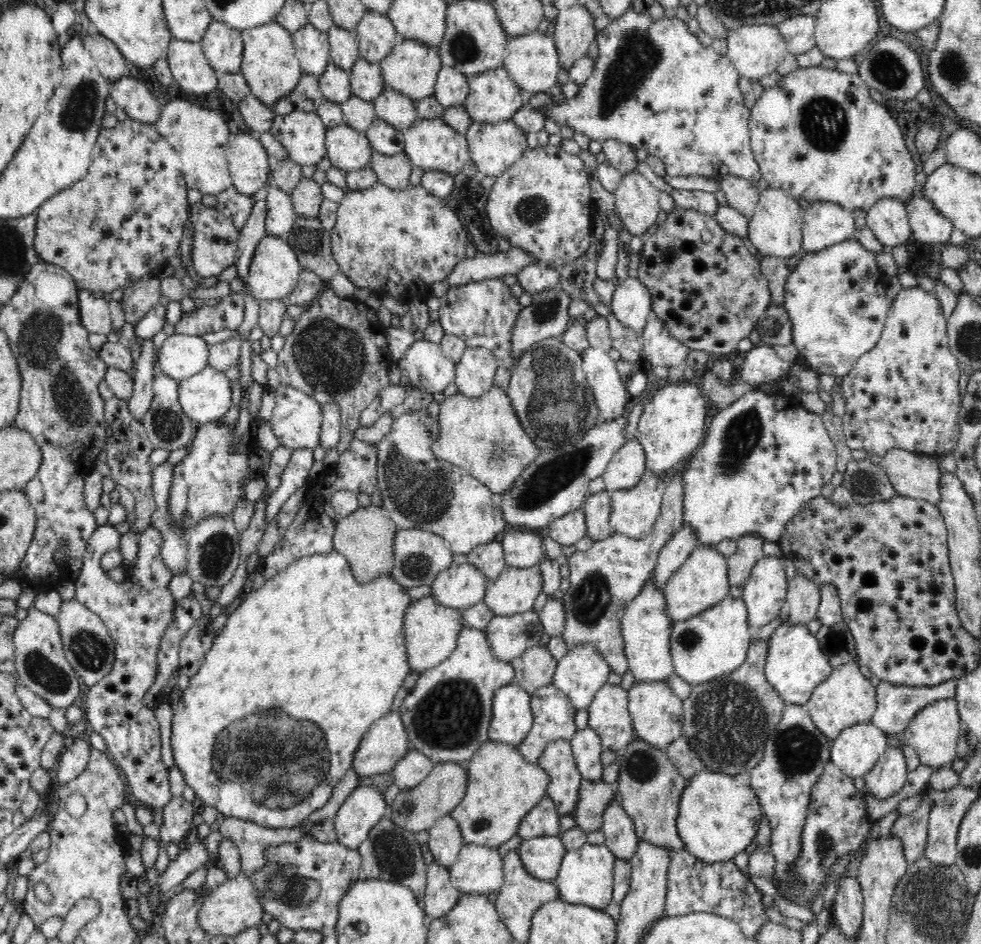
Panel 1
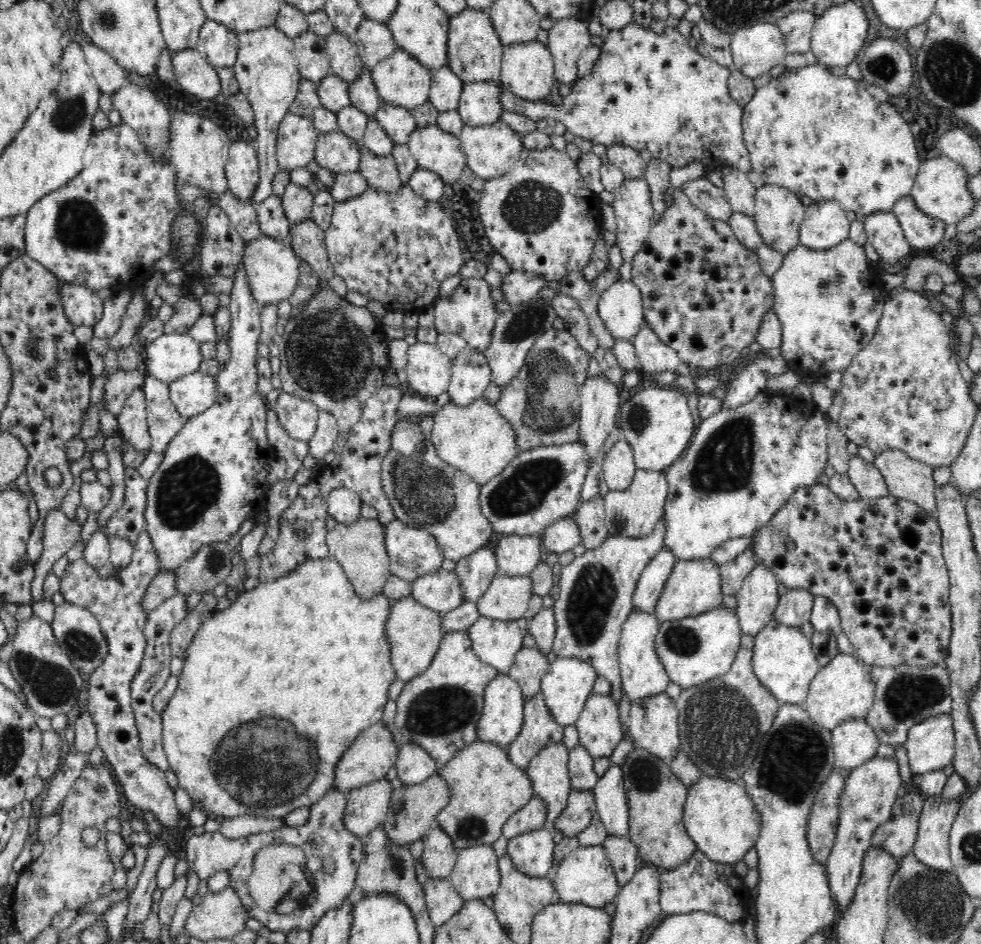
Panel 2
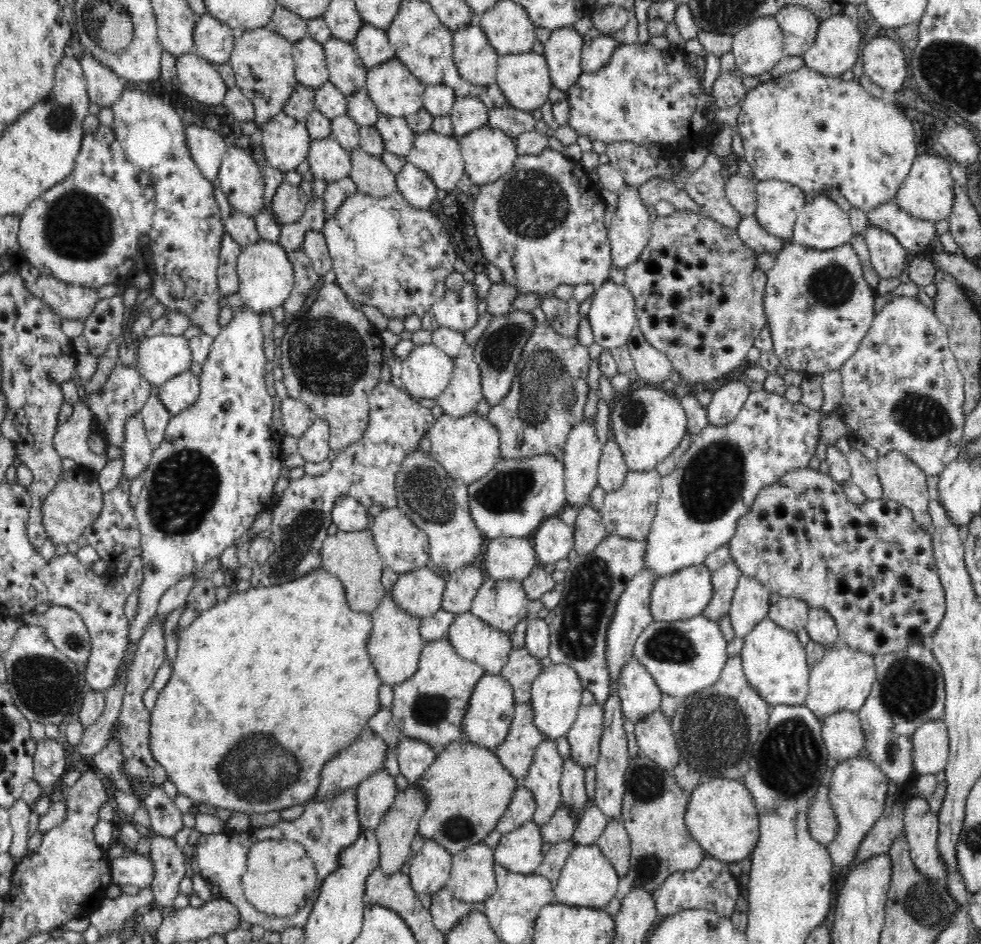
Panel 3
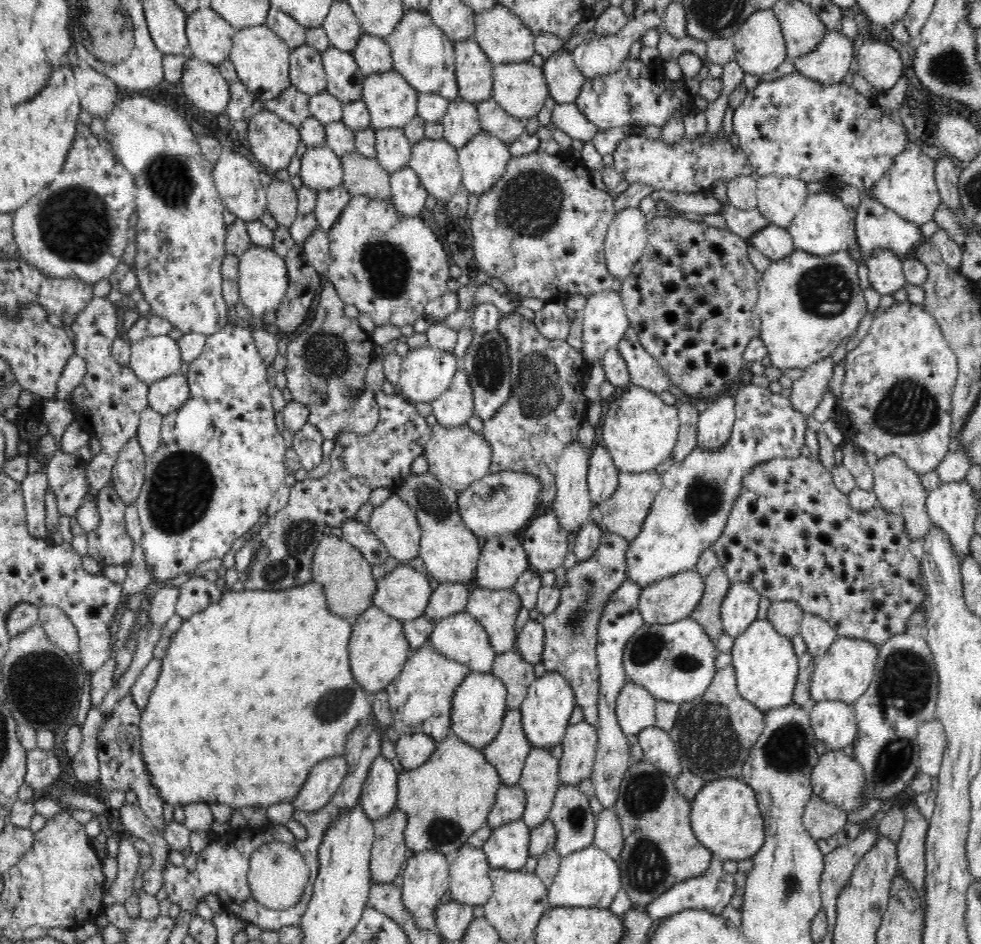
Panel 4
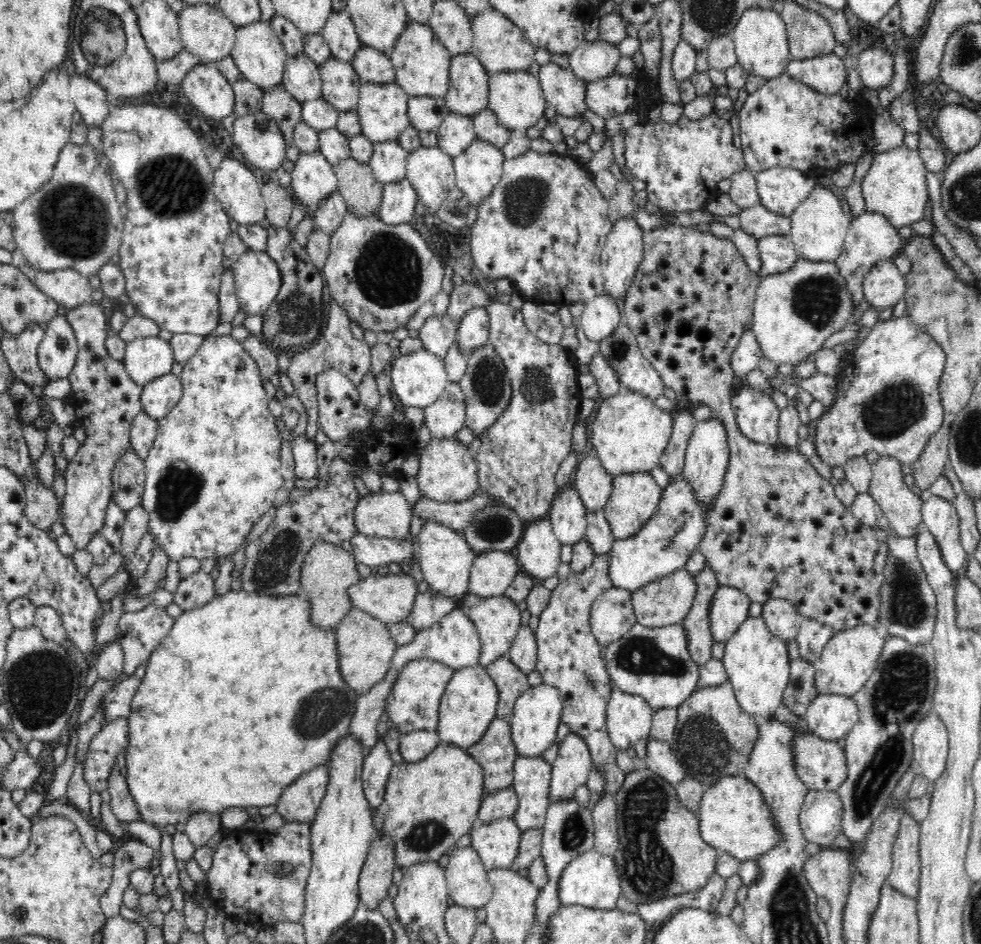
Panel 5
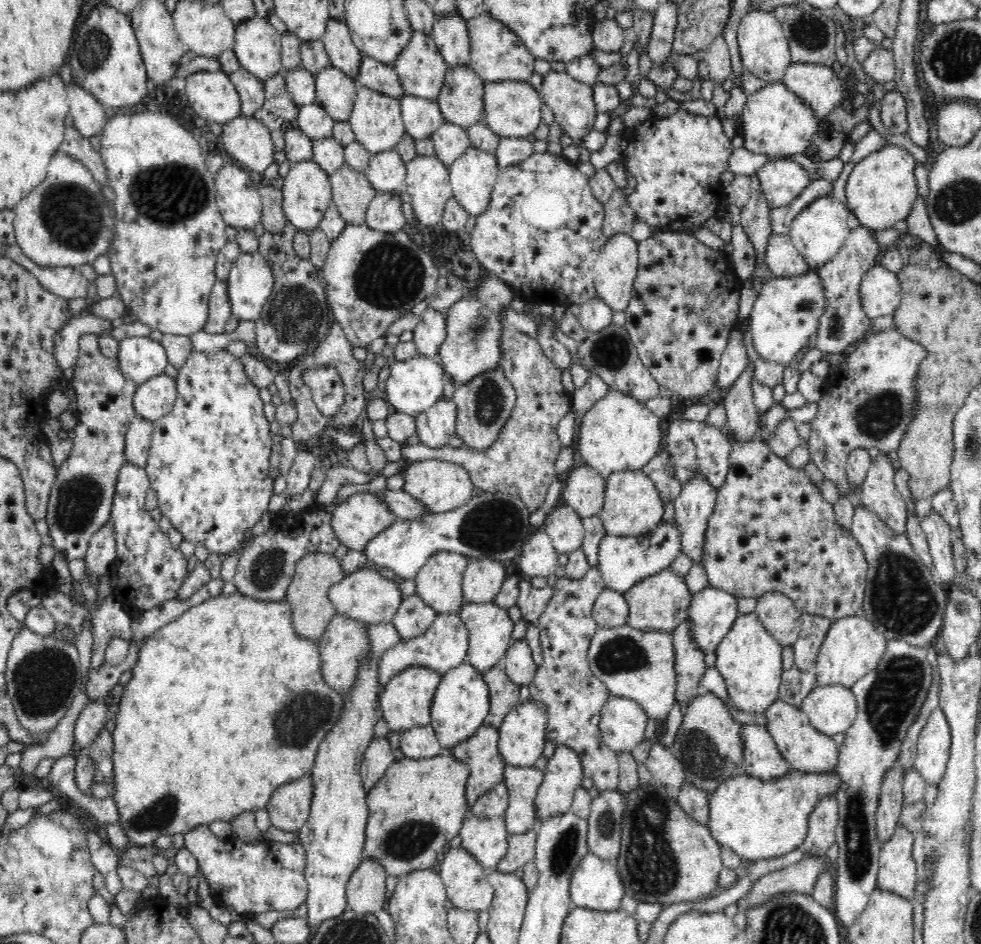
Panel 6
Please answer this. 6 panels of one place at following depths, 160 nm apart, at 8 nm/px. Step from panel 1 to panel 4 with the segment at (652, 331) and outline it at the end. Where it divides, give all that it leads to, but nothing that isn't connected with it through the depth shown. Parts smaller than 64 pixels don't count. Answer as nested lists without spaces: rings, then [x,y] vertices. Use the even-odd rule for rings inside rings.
[[[631,326],[626,330],[616,348],[624,357],[630,373],[631,385],[636,385],[659,395],[670,388],[670,377],[660,363],[648,354],[638,340],[636,330]]]

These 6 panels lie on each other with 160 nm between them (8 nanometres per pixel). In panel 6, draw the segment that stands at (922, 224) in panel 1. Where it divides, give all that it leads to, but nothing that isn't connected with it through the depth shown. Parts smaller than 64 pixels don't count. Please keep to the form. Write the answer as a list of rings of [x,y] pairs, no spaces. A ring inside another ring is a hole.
[[[862,224],[852,229],[838,254],[816,269],[816,273],[820,275],[824,283],[826,311],[818,324],[815,346],[827,352],[828,355],[842,353],[847,345],[854,343],[865,334],[872,322],[864,313],[859,293],[864,274],[878,264],[878,257],[884,252],[872,235],[872,231]]]

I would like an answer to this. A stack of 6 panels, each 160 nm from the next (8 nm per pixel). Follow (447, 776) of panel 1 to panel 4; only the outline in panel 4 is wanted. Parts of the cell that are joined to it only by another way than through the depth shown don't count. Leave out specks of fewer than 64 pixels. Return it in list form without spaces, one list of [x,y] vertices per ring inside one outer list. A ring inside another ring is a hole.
[[[394,807],[385,817],[373,821],[375,840],[370,856],[370,884],[392,883],[406,860],[404,830],[408,815]]]

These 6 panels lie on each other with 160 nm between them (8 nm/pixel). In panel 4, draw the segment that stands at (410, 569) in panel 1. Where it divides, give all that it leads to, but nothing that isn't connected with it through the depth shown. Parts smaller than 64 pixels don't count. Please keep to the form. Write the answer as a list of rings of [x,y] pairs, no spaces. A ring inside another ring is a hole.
[[[396,493],[386,502],[382,502],[380,506],[374,506],[374,511],[367,526],[375,534],[376,538],[384,544],[388,555],[395,558],[401,564],[420,557],[421,531],[416,514]]]

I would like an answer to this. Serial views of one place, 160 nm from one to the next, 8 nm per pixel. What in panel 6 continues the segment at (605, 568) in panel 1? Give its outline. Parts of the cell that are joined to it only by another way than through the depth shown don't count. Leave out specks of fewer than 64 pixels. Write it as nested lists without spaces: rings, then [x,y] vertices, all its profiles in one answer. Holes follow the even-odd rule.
[[[597,566],[590,567],[584,578],[572,580],[567,576],[558,579],[553,589],[553,595],[545,606],[539,620],[539,640],[542,647],[542,665],[537,666],[535,677],[528,685],[529,698],[546,705],[548,710],[548,724],[546,724],[546,741],[553,740],[556,746],[566,745],[578,753],[582,772],[585,777],[594,781],[594,786],[602,791],[619,791],[618,774],[619,762],[617,753],[613,751],[602,738],[600,731],[601,710],[604,708],[608,697],[612,696],[604,682],[596,678],[588,663],[588,652],[592,643],[592,636],[596,634],[599,626],[591,616],[591,610],[596,597],[606,589],[603,576]]]

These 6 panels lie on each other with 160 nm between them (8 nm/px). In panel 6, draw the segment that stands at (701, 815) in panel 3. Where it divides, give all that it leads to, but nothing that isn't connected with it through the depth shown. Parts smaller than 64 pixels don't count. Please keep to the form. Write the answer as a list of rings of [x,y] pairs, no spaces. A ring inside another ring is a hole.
[[[790,768],[786,776],[776,778],[776,780],[768,780],[768,782],[748,774],[727,778],[709,796],[707,827],[712,838],[717,840],[721,846],[731,848],[746,860],[755,861],[784,856],[798,849],[804,842],[807,833],[808,815],[814,810],[814,805],[820,800],[820,797],[836,794],[838,790],[840,790],[840,779],[835,771],[804,774]]]

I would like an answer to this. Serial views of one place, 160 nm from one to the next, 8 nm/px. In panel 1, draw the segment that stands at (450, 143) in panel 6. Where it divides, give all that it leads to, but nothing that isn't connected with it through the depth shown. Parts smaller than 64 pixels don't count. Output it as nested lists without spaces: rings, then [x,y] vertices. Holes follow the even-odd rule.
[[[504,67],[468,78],[468,82],[469,94],[463,105],[473,121],[483,123],[508,121],[526,106],[525,100],[527,96],[510,79]]]

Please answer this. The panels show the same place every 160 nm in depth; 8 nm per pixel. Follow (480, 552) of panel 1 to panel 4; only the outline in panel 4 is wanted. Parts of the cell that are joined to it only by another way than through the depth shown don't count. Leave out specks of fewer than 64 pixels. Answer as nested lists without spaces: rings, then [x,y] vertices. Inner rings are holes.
[[[439,583],[428,600],[424,615],[439,621],[441,618],[466,611],[468,596],[473,586],[469,584]]]

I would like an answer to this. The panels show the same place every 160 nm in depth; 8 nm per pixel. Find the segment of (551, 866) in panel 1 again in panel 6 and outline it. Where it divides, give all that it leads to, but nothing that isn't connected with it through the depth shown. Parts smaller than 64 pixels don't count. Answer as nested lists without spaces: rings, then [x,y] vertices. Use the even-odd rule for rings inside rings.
[[[469,815],[460,828],[461,847],[486,869],[494,870],[508,850],[505,817],[484,818]]]

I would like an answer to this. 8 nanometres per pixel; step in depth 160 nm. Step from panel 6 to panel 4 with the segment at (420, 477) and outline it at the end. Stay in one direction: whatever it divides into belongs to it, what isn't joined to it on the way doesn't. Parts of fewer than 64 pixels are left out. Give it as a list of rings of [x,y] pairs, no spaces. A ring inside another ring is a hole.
[[[437,423],[431,427],[430,438],[422,453],[428,461],[428,471],[444,486],[462,493],[473,482],[490,474],[492,449],[481,432],[474,432],[468,423],[448,427]]]

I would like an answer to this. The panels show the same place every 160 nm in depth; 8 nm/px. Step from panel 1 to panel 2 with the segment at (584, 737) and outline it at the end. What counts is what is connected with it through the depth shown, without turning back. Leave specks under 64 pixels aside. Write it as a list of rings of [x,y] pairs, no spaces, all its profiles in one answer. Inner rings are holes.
[[[582,743],[577,744],[568,752],[568,773],[570,773],[571,789],[594,789],[599,776],[594,771],[595,758],[590,755]]]

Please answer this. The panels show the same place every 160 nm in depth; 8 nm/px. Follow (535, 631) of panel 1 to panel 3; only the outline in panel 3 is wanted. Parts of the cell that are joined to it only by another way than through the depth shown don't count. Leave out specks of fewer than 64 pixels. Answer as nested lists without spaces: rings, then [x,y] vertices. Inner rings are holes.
[[[470,611],[457,614],[445,636],[461,658],[478,663],[493,675],[500,675],[513,650],[509,633],[486,624]]]

